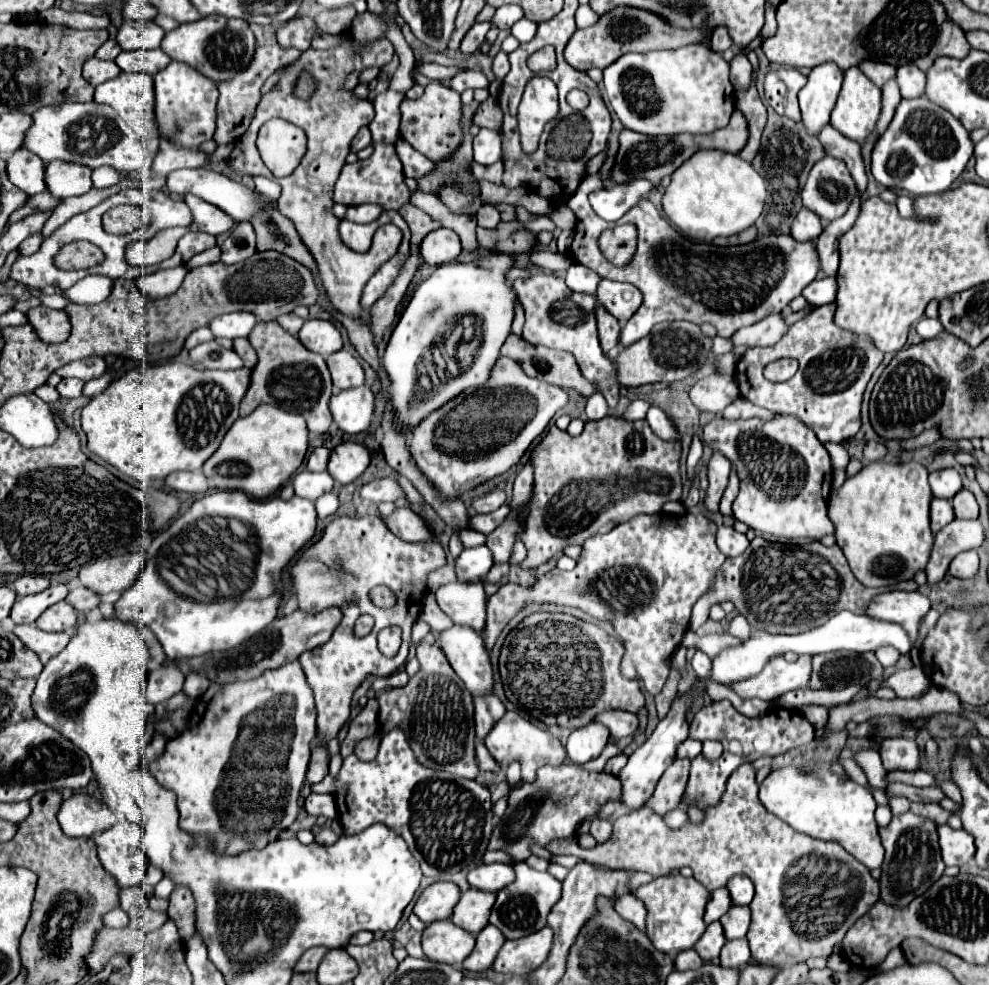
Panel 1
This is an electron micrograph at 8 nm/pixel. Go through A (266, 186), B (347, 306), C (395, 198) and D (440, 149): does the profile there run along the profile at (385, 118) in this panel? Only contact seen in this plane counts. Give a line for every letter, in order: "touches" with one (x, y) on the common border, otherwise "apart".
A: apart
B: touches (374, 113)
C: touches (383, 141)
D: touches (400, 117)

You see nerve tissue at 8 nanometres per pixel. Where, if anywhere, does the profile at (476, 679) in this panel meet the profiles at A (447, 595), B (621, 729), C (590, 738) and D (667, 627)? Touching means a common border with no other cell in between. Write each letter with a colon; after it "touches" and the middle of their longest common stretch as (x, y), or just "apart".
A: touches (467, 626)
B: apart
C: apart
D: touches (483, 643)

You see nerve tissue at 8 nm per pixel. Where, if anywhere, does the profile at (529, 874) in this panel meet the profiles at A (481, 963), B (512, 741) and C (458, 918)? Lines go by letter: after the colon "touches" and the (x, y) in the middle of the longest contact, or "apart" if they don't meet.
A: touches (498, 930)
B: apart
C: touches (492, 908)

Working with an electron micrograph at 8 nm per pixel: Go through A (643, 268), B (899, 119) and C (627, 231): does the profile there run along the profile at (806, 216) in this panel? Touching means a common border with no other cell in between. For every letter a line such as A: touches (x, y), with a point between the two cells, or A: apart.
A: touches (798, 240)
B: apart
C: apart

